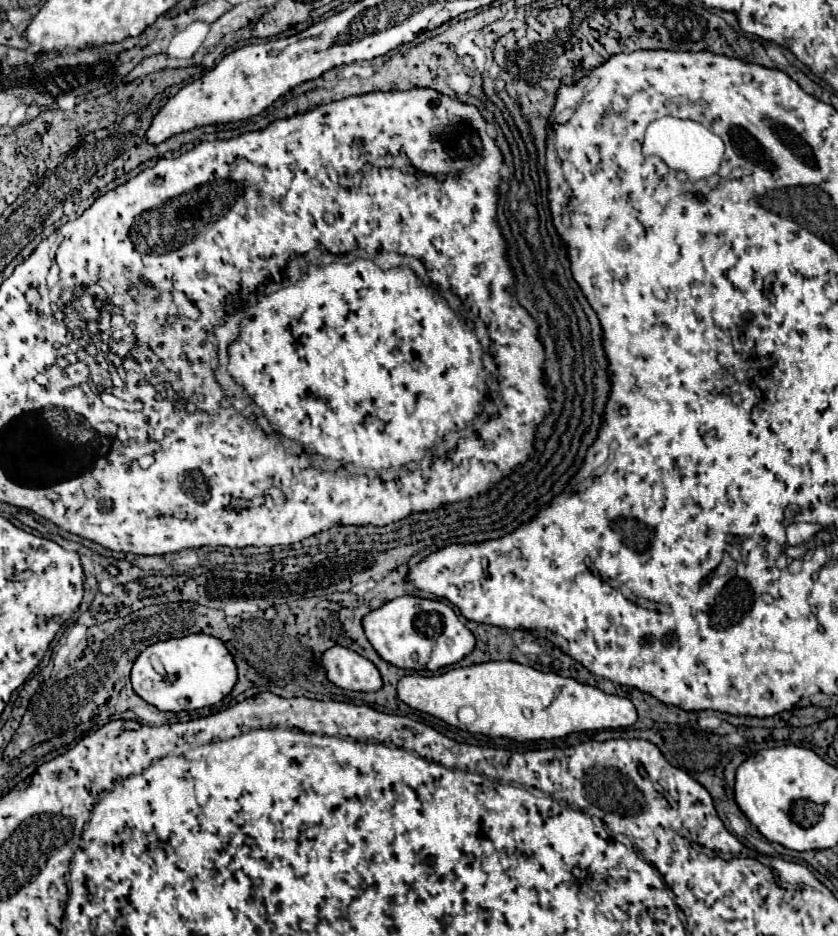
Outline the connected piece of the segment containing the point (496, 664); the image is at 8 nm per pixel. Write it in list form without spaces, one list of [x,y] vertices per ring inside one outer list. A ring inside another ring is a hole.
[[[489,661],[467,667],[453,667],[439,675],[405,675],[397,685],[399,699],[417,711],[425,711],[449,725],[465,729],[469,733],[483,733],[493,737],[509,737],[515,741],[537,741],[537,739],[557,739],[575,731],[601,731],[629,727],[637,721],[637,711],[633,703],[619,695],[607,695],[597,687],[581,685],[575,679],[565,679],[555,673],[543,673],[515,661]],[[461,707],[473,707],[477,719],[471,725],[459,721],[457,711]]]

